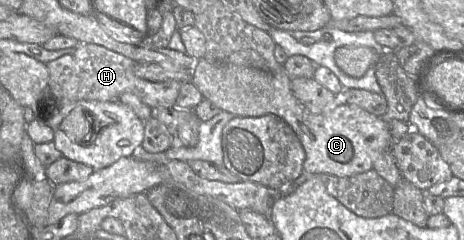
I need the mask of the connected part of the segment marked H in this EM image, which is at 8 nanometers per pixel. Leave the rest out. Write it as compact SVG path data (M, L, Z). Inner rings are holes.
M78 43L73 53L66 54L47 63L52 105L56 99L69 101L118 101L123 93L136 95L151 108L174 107L182 83L177 80L151 82L137 77L133 67L137 62L103 46Z

